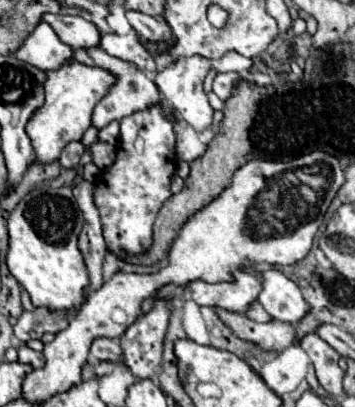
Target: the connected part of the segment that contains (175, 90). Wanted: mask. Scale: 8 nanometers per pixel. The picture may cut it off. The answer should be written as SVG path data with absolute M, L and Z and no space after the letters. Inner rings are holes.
M200 55L182 57L182 59L176 59L174 63L170 63L166 69L158 71L156 77L154 77L154 83L160 89L160 95L164 99L168 99L176 107L176 111L180 113L180 117L186 119L198 133L212 127L214 109L210 107L208 97L206 97L206 93L202 89L202 83L204 83L208 71L212 69L212 65L214 65L212 59L206 59L206 57L200 57Z

